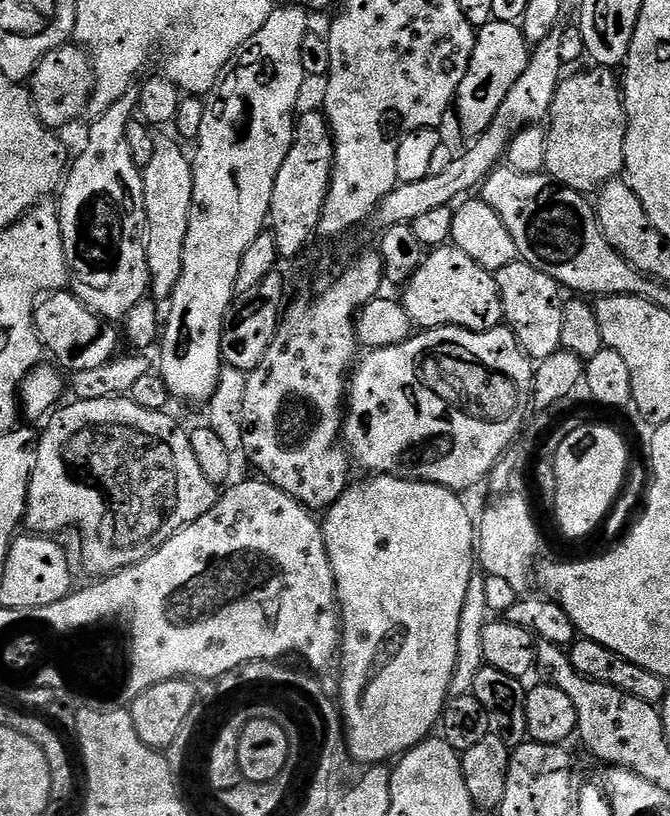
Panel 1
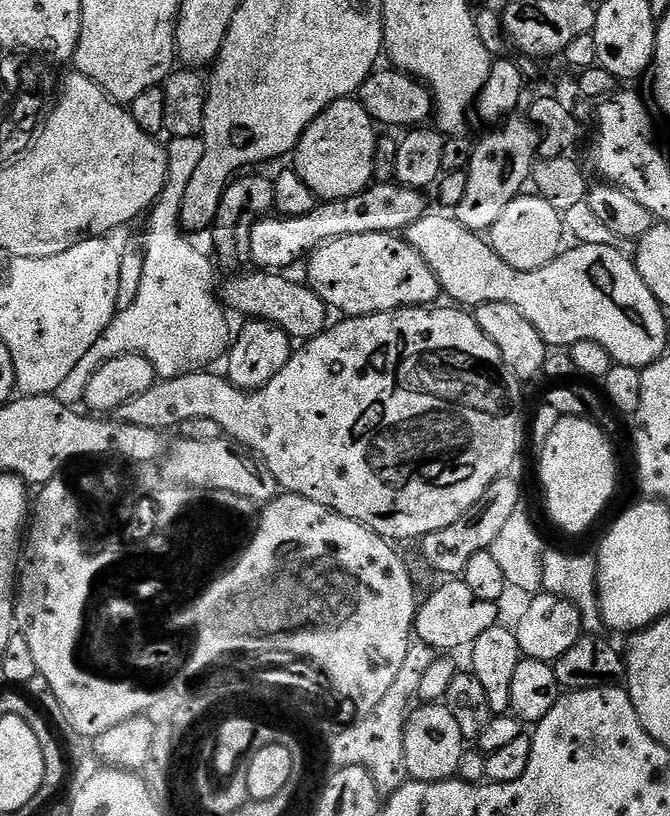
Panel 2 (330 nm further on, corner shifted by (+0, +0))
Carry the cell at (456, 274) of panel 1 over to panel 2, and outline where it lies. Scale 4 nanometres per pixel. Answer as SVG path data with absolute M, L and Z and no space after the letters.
M375 232L374 234L346 234L346 238L331 240L321 248L316 249L307 257L308 277L306 283L308 287L314 289L324 303L335 306L345 317L373 316L379 312L393 312L399 308L422 308L432 306L437 303L436 299L441 299L442 289L434 270L414 250L414 246L408 244L403 235L390 232Z

